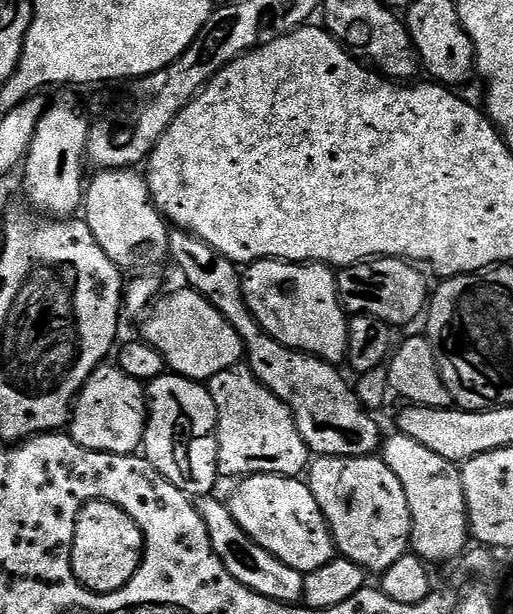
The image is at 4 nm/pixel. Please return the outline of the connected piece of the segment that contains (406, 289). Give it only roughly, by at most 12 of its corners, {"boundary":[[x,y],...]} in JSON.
{"boundary":[[412,262],[340,268],[348,314],[407,325],[429,301]]}

